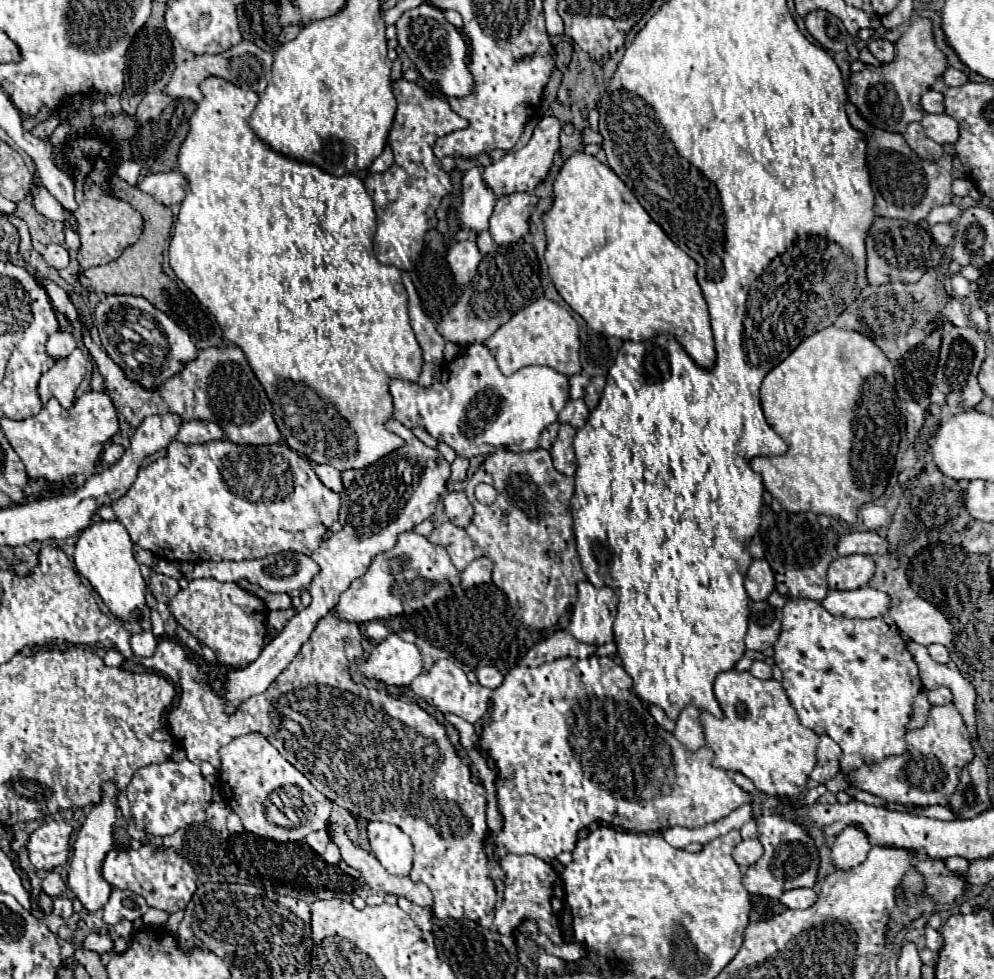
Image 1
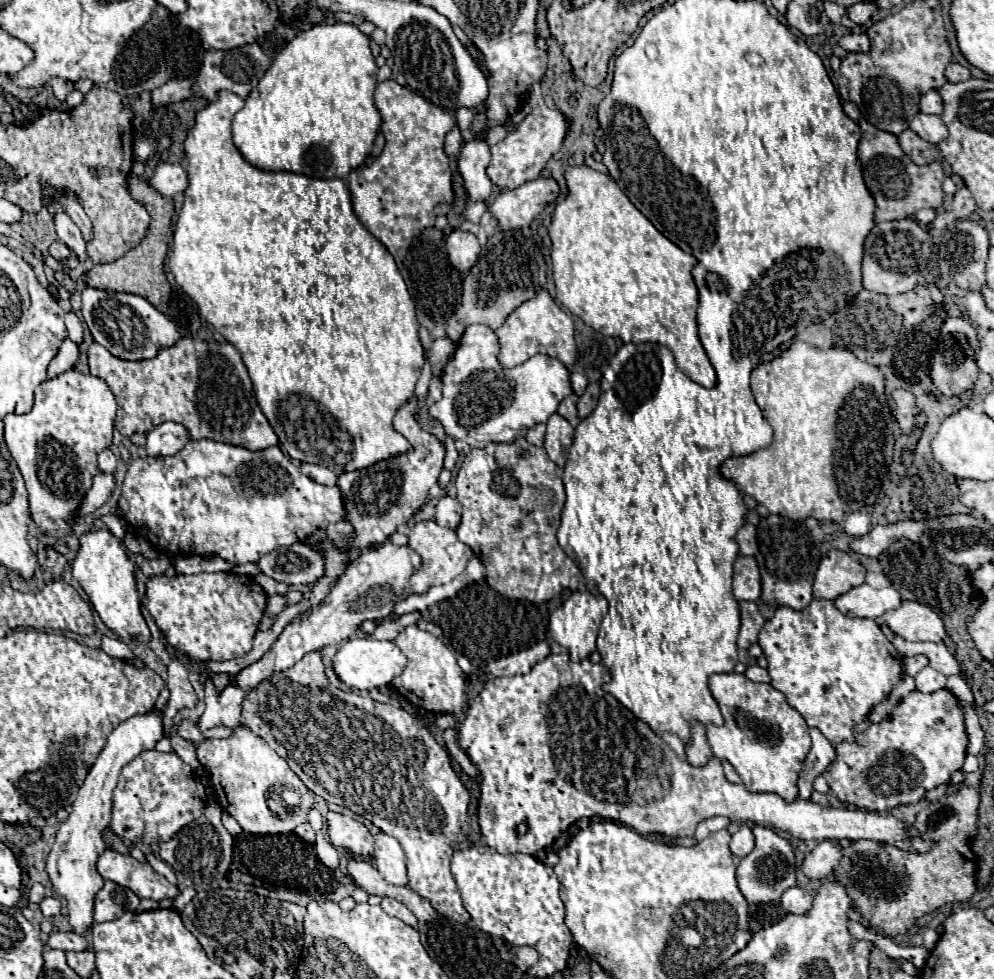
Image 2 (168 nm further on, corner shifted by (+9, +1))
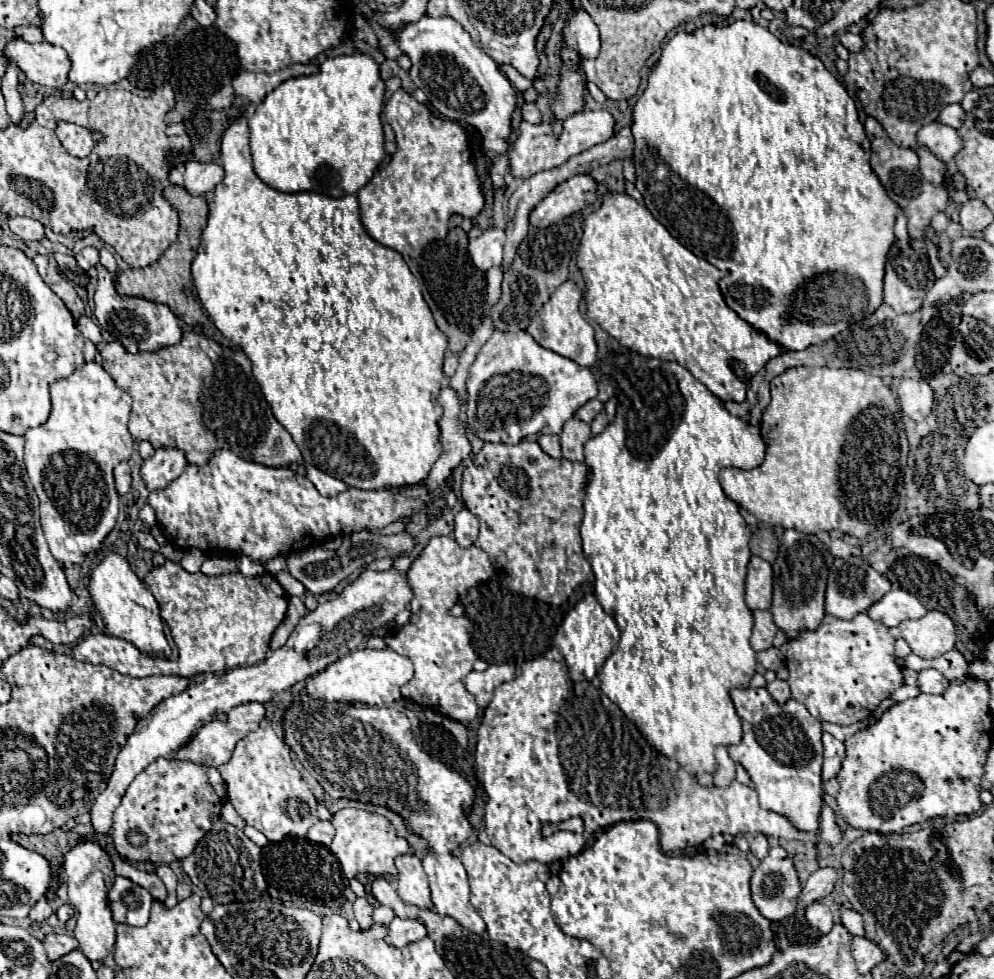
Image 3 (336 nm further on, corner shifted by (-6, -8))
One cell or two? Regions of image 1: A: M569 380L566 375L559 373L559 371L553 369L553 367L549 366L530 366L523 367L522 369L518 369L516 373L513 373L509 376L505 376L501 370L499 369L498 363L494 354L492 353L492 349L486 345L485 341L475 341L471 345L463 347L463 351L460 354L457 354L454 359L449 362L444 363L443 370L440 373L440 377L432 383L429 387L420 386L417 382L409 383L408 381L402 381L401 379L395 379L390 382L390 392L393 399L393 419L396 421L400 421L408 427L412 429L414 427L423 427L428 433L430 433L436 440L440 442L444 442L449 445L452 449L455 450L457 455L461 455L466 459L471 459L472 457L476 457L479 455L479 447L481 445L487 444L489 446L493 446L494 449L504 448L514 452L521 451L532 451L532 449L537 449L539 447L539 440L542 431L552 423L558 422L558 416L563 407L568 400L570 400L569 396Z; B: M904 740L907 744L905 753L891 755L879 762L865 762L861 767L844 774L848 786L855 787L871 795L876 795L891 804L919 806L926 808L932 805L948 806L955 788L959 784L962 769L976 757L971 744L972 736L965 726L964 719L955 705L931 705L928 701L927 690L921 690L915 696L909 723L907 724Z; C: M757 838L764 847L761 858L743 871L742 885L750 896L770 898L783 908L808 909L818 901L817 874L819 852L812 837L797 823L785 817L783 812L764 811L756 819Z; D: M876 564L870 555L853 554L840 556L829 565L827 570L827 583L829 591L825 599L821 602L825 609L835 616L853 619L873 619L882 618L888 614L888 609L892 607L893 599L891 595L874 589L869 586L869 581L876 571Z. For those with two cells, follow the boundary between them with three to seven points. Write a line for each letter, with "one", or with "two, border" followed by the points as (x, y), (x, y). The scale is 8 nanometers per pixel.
A: one
B: two, border (932, 706), (923, 724), (918, 728), (908, 729)
C: two, border (814, 888), (790, 888), (779, 897), (778, 901)
D: two, border (867, 584), (852, 590), (829, 590)

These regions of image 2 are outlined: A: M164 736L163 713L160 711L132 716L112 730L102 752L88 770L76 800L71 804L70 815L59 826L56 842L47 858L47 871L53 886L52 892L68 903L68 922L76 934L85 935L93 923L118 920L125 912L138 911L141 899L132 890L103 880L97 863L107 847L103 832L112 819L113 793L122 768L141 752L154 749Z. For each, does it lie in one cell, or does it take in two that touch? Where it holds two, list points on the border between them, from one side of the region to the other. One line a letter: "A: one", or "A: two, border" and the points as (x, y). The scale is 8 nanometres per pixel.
A: two, border (105, 881), (94, 896), (93, 922)

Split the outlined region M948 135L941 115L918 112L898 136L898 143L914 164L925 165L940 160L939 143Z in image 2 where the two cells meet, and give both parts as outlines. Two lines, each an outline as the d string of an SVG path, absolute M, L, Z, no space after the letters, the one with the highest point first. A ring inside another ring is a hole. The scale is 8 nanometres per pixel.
M918 112L909 122L910 130L916 132L920 138L934 145L939 145L948 138L948 127L944 124L941 115L929 115Z
M905 128L900 133L898 143L914 164L925 165L940 160L939 145L923 140L910 128Z

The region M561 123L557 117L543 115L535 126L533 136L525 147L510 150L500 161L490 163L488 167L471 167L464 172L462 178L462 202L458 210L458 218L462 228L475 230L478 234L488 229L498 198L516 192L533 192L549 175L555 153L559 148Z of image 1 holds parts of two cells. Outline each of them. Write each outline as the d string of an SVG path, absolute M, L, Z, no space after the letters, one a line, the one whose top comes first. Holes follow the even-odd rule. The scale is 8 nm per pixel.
M543 115L543 118L535 126L533 136L525 147L518 150L510 150L500 161L490 163L483 168L483 177L487 185L495 191L498 198L516 192L533 192L549 175L553 165L555 153L559 148L559 136L561 134L561 123L557 117Z
M481 166L466 170L462 178L462 202L458 210L462 228L473 229L478 234L488 229L497 200L498 195L484 180Z

